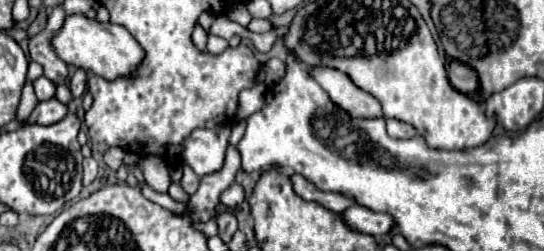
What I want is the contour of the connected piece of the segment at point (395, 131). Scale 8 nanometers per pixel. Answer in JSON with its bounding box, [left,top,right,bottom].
[386,120,416,138]

